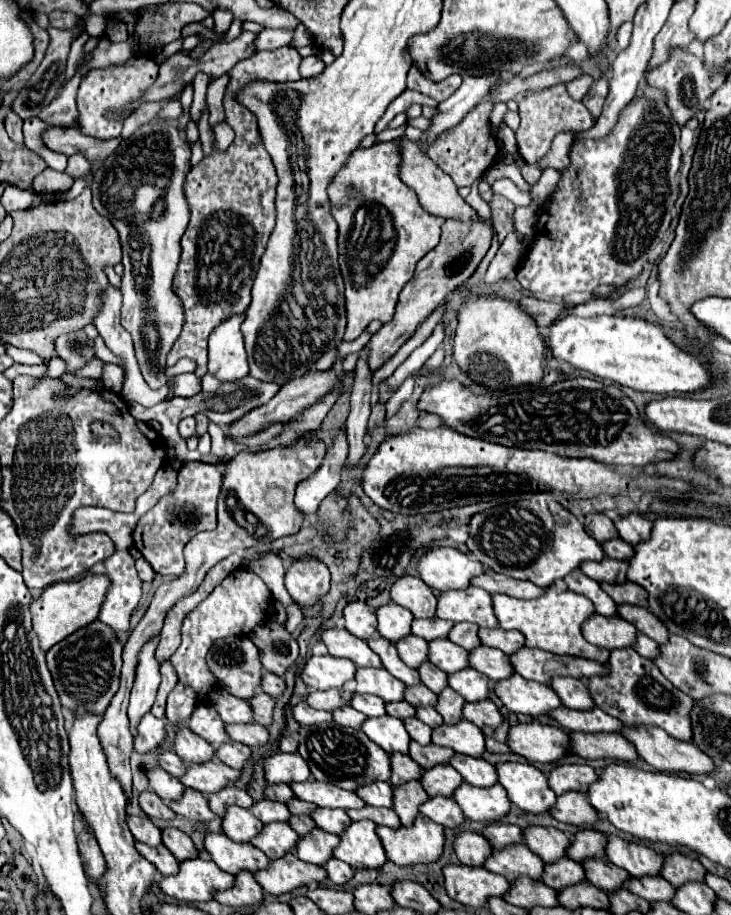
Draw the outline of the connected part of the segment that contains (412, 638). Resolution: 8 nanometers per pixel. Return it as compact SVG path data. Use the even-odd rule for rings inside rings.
M408 635L408 637L400 639L396 643L396 647L398 647L400 659L412 669L416 669L416 665L422 665L424 661L428 661L428 641L420 639L416 635Z

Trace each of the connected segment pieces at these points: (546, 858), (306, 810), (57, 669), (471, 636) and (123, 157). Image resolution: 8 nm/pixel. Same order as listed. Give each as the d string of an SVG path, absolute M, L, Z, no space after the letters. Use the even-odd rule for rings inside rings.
M530 827L524 831L524 843L540 855L544 863L552 863L566 857L572 841L554 827Z
M292 799L292 801L288 801L286 805L288 805L288 809L292 811L292 815L312 815L312 813L318 809L318 805L312 805L312 803L300 801L300 799Z
M96 619L80 627L76 633L56 643L46 653L46 661L54 677L54 685L62 707L68 707L72 713L90 711L102 715L106 711L110 699L118 691L120 667L122 667L122 645L116 633L108 629L108 625Z
M456 623L452 627L452 631L448 633L448 639L454 641L456 645L464 647L466 651L472 651L476 647L480 647L480 639L478 639L478 627L472 623Z
M154 117L146 125L134 131L130 139L122 139L118 149L106 159L102 169L94 171L92 195L94 195L94 209L108 217L116 227L120 241L122 241L122 309L120 321L124 329L134 339L136 359L140 363L142 375L152 389L160 389L166 385L166 375L162 369L166 367L166 355L172 349L176 337L180 335L180 327L184 323L182 303L172 291L172 277L180 259L180 239L190 221L190 207L184 195L186 175L190 173L190 143L186 141L184 131L172 125L166 119Z

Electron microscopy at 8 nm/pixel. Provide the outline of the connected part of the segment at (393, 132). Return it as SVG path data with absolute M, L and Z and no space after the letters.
M404 124L403 126L397 129L386 128L384 131L377 134L376 143L386 142L394 139L398 139L404 136L404 131L408 124Z

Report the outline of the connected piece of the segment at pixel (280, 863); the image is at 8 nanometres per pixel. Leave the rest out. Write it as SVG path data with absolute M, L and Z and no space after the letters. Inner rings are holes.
M288 853L276 861L270 863L270 867L260 869L256 875L256 881L264 887L264 891L272 895L284 895L298 887L312 885L312 883L324 883L328 879L328 873L324 867L304 863L294 853Z

